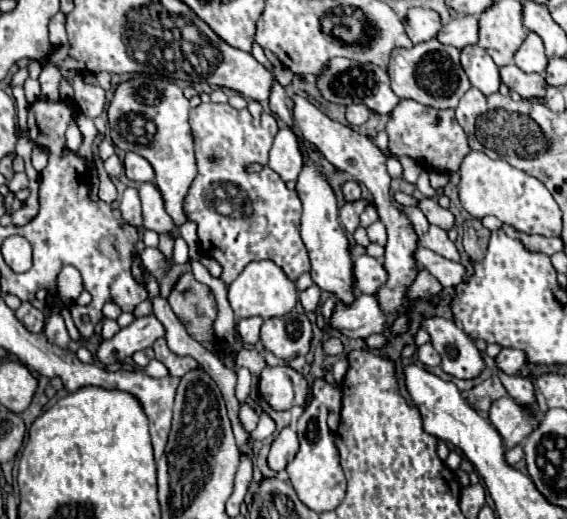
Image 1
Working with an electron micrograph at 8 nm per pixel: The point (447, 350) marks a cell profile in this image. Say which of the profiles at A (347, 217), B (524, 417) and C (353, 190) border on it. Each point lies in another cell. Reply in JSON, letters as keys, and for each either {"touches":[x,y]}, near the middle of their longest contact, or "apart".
{"A":"apart","B":"apart","C":"apart"}

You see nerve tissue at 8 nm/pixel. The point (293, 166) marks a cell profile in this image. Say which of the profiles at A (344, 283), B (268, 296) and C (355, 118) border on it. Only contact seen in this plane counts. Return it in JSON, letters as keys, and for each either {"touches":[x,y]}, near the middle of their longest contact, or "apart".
{"A":{"touches":[300,171]},"B":"apart","C":"apart"}

